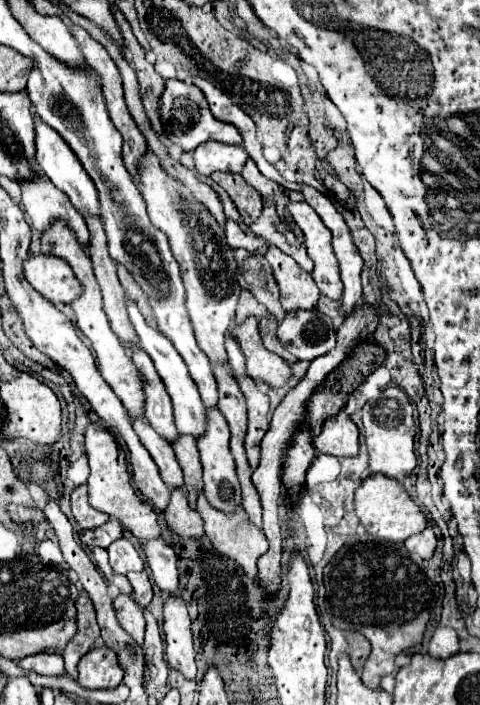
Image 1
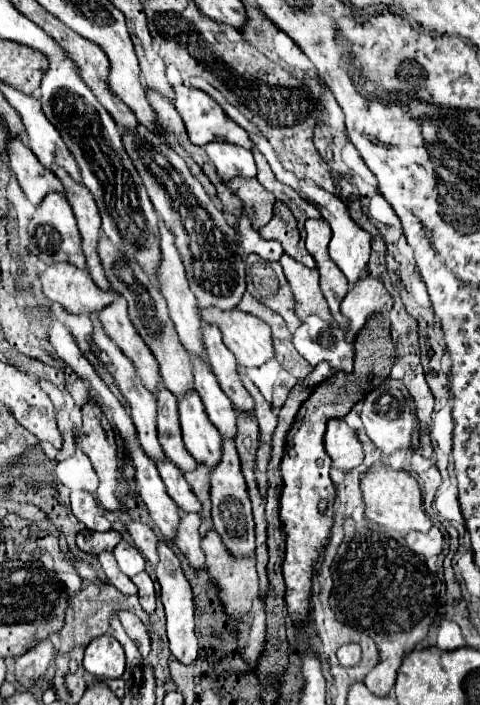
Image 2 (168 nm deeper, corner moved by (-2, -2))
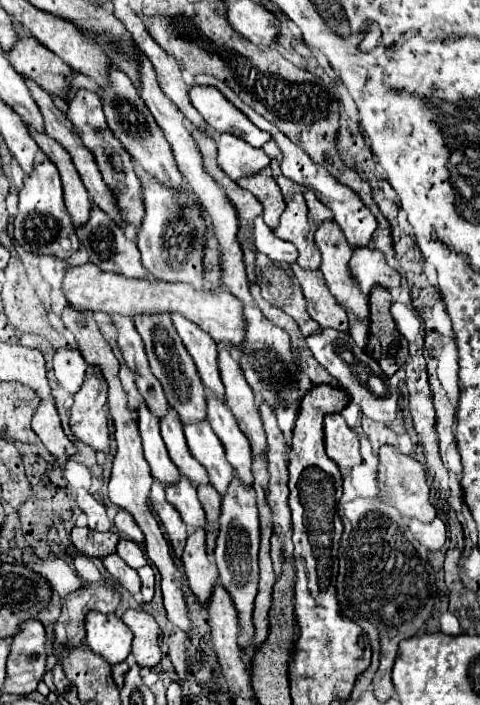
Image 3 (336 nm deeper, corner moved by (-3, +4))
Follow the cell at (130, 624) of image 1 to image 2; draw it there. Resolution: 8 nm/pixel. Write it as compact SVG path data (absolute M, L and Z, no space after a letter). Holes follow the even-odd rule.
M118 612L118 618L126 630L126 634L134 640L134 644L138 646L140 654L146 658L150 654L150 636L146 626L142 624L142 620L138 616L134 616L132 612Z

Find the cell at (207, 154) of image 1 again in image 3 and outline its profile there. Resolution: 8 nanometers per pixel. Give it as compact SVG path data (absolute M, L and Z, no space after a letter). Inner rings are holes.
M221 134L217 140L219 148L219 166L233 178L239 180L243 176L253 176L265 166L269 166L269 158L261 148L251 148L247 142L233 134Z

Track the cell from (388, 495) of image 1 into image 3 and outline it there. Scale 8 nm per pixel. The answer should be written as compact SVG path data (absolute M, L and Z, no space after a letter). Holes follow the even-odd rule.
M389 444L381 446L377 454L379 454L379 460L381 460L379 474L377 474L377 480L379 480L379 486L381 486L379 498L383 502L395 506L407 518L431 522L437 516L437 510L429 500L429 486L427 486L427 476L425 476L423 466L415 458L401 454L395 446L389 446Z

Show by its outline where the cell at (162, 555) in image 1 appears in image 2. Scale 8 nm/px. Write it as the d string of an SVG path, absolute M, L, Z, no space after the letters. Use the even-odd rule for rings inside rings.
M132 522L128 526L128 532L134 540L134 546L140 550L140 554L152 564L158 564L158 546L160 546L160 538L154 534L154 530L142 522Z

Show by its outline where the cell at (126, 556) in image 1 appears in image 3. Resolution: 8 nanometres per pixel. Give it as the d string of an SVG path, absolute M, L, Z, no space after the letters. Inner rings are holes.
M121 538L119 540L119 546L117 546L117 554L131 566L131 568L141 568L145 564L149 564L145 552L141 550L141 546L133 540L127 540L127 538Z

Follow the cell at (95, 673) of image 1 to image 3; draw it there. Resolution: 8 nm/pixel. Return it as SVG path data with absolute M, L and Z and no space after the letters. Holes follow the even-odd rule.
M97 610L87 612L87 646L101 654L109 664L119 664L131 654L131 630L121 622L117 614L101 614Z

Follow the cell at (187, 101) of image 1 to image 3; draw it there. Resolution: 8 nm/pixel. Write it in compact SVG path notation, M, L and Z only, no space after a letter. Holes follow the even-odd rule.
M193 86L189 90L189 98L211 130L219 134L231 132L255 148L261 148L271 140L269 132L259 130L251 120L247 120L241 110L237 110L223 98L223 94L219 94L219 90L209 86Z

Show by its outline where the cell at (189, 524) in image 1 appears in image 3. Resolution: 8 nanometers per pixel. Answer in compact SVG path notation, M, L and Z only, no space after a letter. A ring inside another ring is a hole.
M195 530L187 538L187 546L183 552L183 568L189 582L191 592L195 594L201 606L207 606L211 592L217 584L217 566L207 556L205 550L205 530Z

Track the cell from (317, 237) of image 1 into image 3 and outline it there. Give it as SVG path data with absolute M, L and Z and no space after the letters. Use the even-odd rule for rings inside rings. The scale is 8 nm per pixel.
M335 222L321 224L319 230L317 230L317 234L315 234L315 240L317 240L317 246L319 246L321 254L323 254L321 272L325 276L325 282L329 286L331 294L337 298L339 304L343 304L343 308L349 314L349 332L351 332L351 338L355 340L355 344L359 348L365 348L367 346L367 338L369 338L369 298L361 292L359 282L349 272L349 260L351 260L353 248L347 244L347 240L341 234L341 228Z

